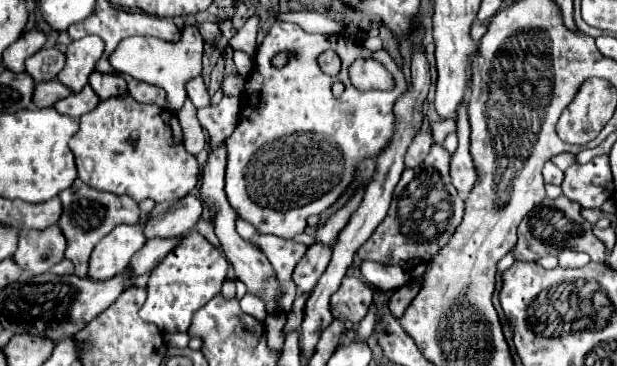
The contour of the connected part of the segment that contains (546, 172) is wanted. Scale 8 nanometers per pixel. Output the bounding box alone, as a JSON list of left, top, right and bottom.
[543,163,565,185]

